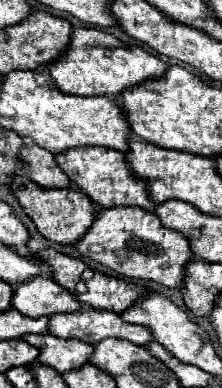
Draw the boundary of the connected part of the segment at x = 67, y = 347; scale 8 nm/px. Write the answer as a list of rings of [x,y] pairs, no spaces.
[[[29,334],[23,336],[31,346],[39,348],[37,360],[45,366],[55,368],[57,372],[71,372],[79,370],[83,364],[89,362],[93,346],[81,340],[65,340],[51,334]]]

